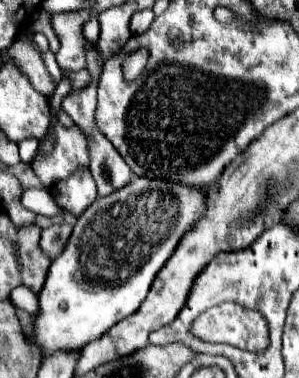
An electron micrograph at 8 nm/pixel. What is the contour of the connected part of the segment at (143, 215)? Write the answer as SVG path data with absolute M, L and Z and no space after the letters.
M136 178L128 186L104 198L96 198L94 204L86 208L82 216L78 216L64 252L50 264L44 288L38 294L40 310L34 316L34 328L28 340L32 340L34 346L40 350L40 358L44 360L56 350L80 352L88 342L100 338L100 334L106 334L110 326L134 314L146 298L156 272L170 258L180 236L198 222L202 212L202 188L188 188L182 184L172 184L168 180Z

